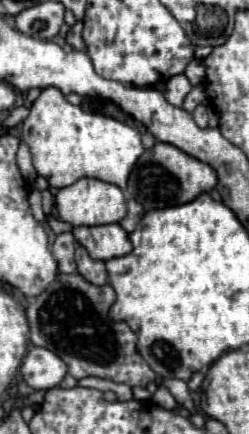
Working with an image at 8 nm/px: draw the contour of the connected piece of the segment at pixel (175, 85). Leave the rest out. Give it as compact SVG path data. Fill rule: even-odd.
M178 74L178 76L172 76L168 82L166 82L166 90L164 90L164 96L170 104L174 106L182 106L182 100L184 96L192 90L190 82L186 80L184 74Z

